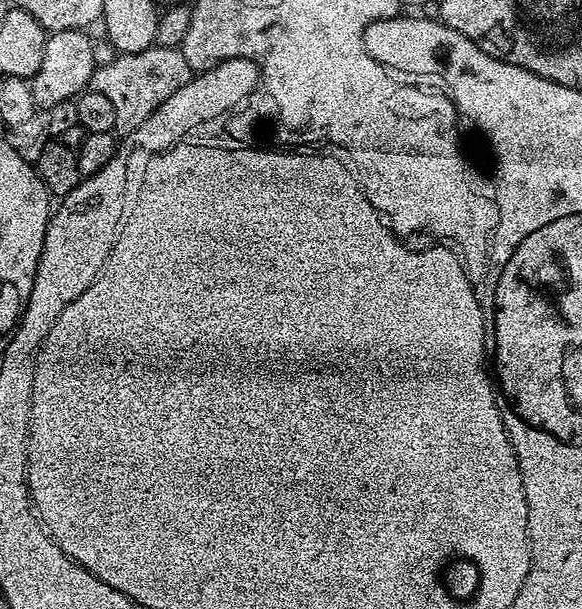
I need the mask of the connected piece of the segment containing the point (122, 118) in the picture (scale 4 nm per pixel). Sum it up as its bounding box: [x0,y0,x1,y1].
[89,45,191,133]

